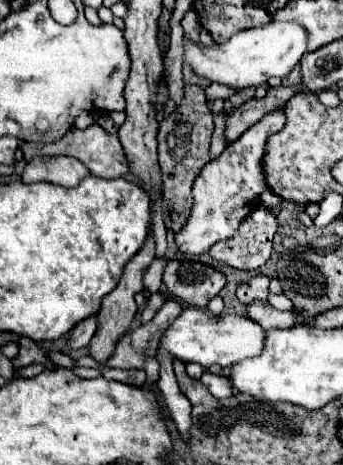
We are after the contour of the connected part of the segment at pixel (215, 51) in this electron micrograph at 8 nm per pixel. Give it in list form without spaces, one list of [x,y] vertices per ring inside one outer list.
[[[275,22],[261,28],[249,28],[233,34],[221,44],[205,46],[193,44],[189,38],[183,38],[183,62],[191,66],[197,76],[203,76],[211,82],[231,86],[233,90],[243,90],[249,86],[261,86],[271,76],[287,76],[293,66],[301,60],[307,50],[307,34],[295,22]]]

